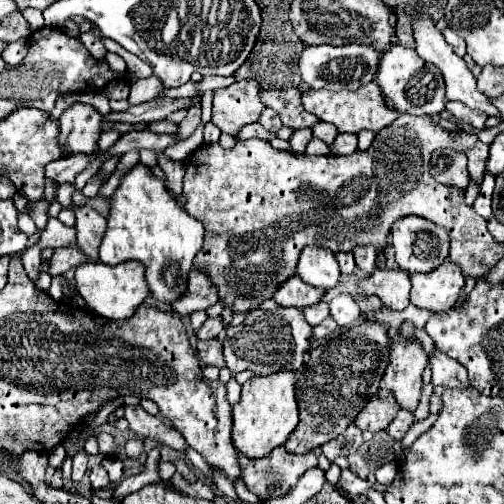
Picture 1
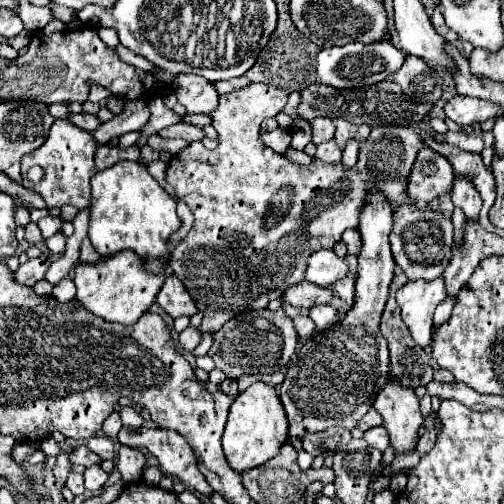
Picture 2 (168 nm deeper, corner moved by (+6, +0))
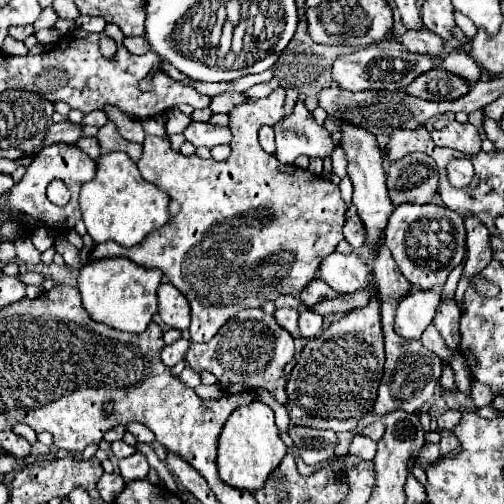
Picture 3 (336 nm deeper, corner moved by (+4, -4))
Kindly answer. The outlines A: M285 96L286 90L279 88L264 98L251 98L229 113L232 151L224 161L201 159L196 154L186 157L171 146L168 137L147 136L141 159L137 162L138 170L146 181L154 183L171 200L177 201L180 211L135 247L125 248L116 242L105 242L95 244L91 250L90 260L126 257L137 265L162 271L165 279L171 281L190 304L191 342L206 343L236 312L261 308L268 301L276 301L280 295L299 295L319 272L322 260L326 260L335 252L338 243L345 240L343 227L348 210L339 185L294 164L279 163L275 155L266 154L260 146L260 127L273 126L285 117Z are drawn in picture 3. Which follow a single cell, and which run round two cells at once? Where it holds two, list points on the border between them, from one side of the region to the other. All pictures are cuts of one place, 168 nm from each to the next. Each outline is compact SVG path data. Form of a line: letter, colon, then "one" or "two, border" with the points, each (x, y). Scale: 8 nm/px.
A: one

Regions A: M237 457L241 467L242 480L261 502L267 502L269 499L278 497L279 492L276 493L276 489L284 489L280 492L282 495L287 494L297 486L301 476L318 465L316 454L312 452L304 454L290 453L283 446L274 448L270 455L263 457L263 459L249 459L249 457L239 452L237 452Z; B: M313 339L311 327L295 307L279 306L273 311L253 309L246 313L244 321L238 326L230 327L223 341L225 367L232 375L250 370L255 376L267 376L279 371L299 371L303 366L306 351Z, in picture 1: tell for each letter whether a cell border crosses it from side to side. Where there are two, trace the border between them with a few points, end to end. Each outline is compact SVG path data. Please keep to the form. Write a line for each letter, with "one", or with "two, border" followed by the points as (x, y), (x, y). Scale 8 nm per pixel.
A: one
B: one

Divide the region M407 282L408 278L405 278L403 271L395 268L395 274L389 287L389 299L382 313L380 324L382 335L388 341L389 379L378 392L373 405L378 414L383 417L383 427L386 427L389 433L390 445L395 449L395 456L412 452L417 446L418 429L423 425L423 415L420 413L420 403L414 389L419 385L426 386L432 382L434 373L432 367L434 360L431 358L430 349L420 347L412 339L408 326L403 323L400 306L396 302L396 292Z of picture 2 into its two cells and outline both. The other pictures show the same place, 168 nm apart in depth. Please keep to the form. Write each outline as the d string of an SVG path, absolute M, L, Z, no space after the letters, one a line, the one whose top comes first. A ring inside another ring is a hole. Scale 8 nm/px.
M395 268L395 274L389 287L389 299L382 313L380 330L386 341L388 341L390 355L389 378L399 378L406 387L417 388L419 385L426 386L433 381L434 369L432 363L434 360L431 358L430 349L416 344L416 341L412 339L408 326L403 323L400 306L396 302L396 292L407 282L408 278L405 278L403 271L400 268Z
M389 378L374 401L373 407L383 417L395 456L412 452L418 443L423 415L414 389L406 387L399 378Z

